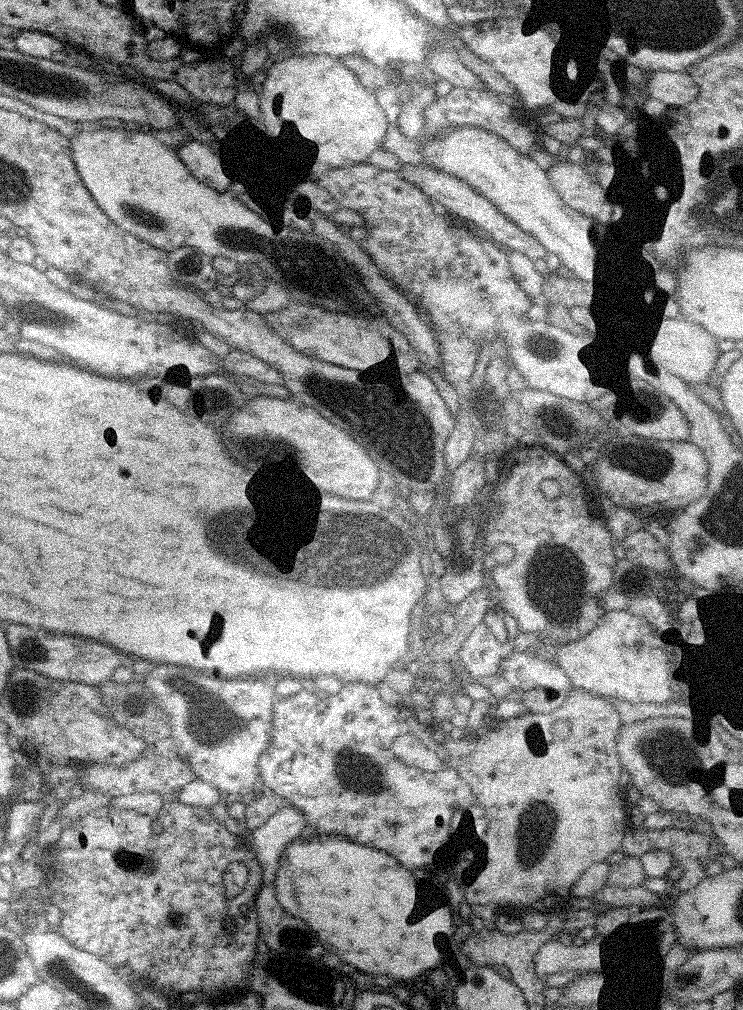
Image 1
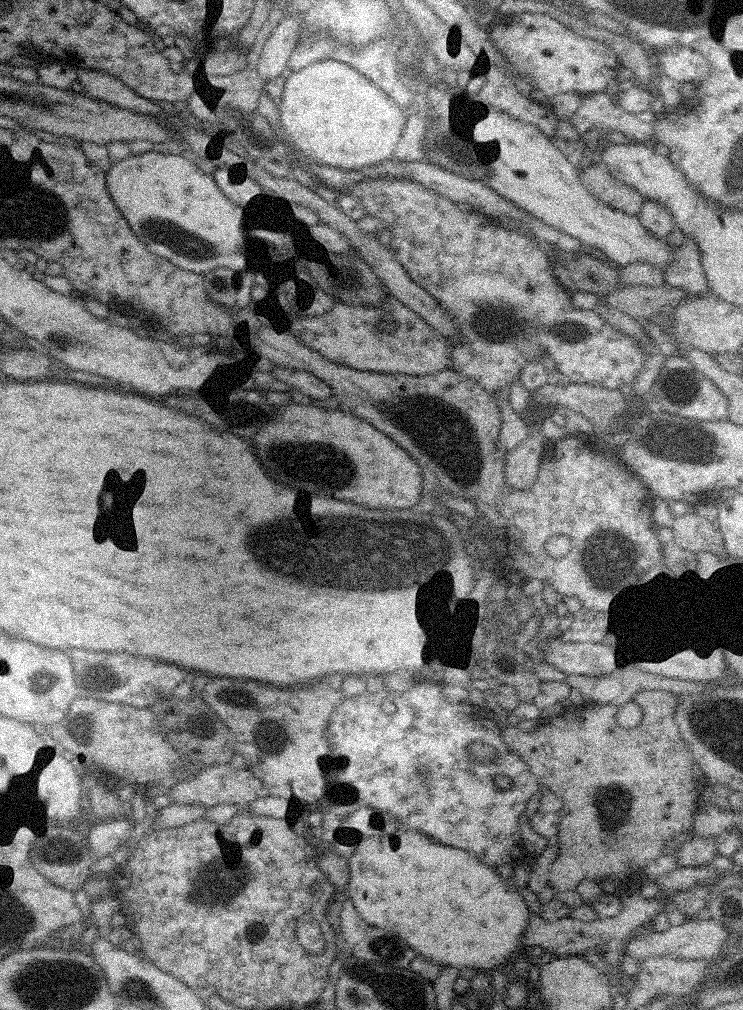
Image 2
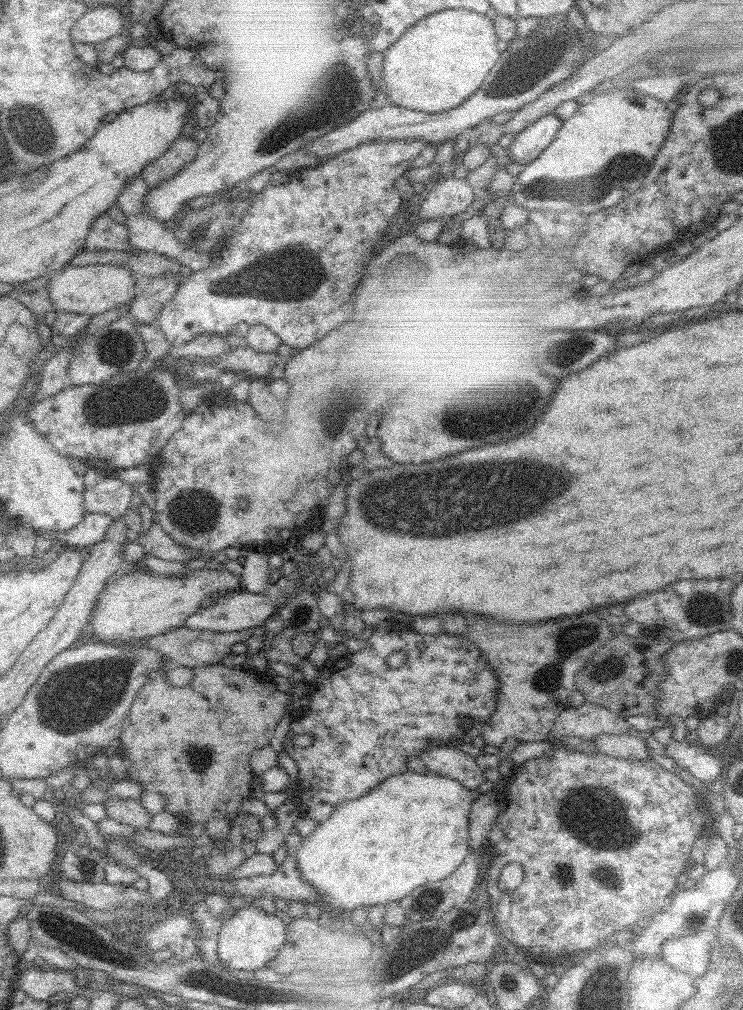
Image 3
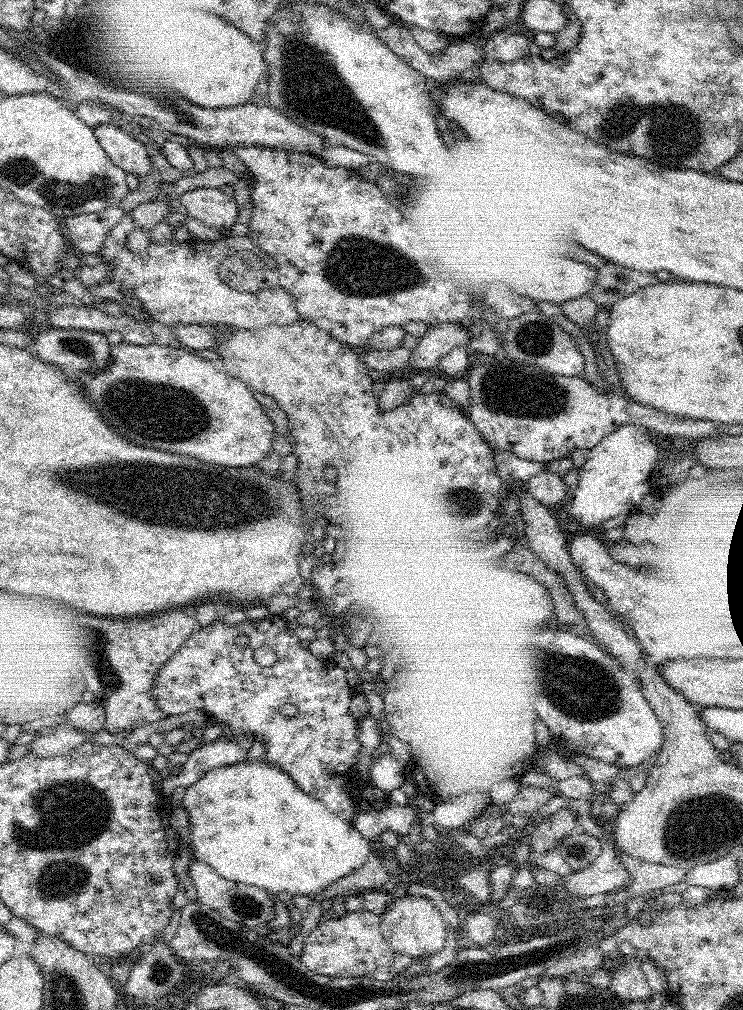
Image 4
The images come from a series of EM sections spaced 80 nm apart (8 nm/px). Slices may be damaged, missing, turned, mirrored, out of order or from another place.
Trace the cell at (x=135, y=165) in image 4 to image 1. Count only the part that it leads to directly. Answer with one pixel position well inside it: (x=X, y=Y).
(x=209, y=169)

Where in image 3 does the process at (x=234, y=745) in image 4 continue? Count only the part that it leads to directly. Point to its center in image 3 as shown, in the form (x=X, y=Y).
(x=448, y=761)

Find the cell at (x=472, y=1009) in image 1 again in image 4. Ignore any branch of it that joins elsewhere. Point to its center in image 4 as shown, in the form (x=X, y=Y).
(x=413, y=926)

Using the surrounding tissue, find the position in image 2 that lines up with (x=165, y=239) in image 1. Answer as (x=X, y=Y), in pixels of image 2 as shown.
(x=197, y=258)

